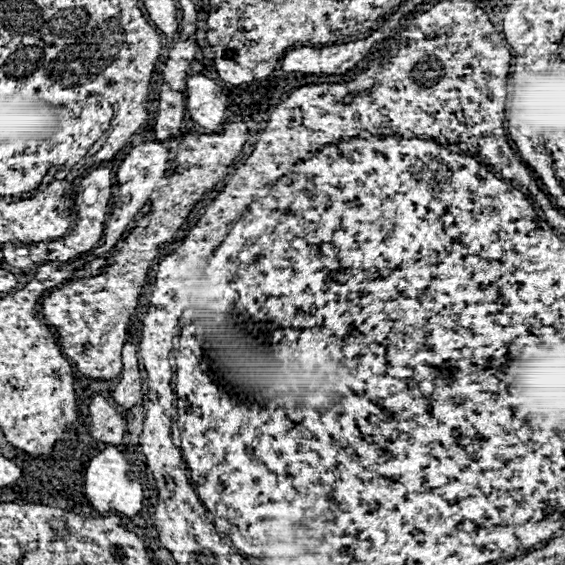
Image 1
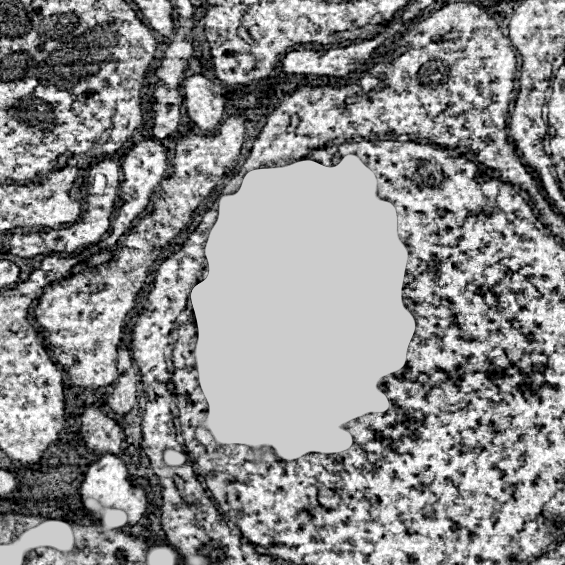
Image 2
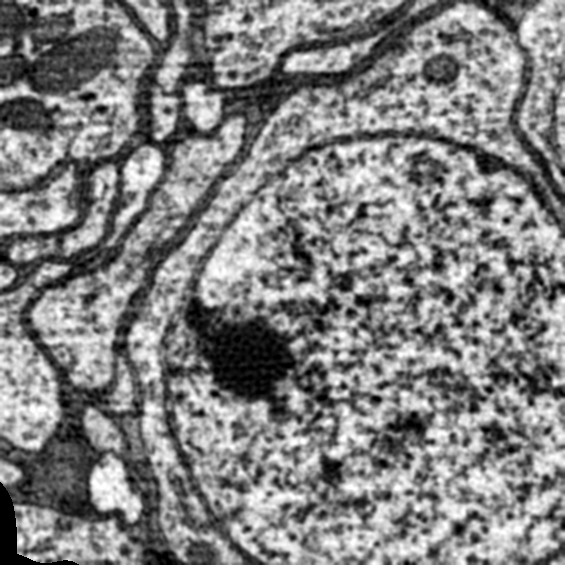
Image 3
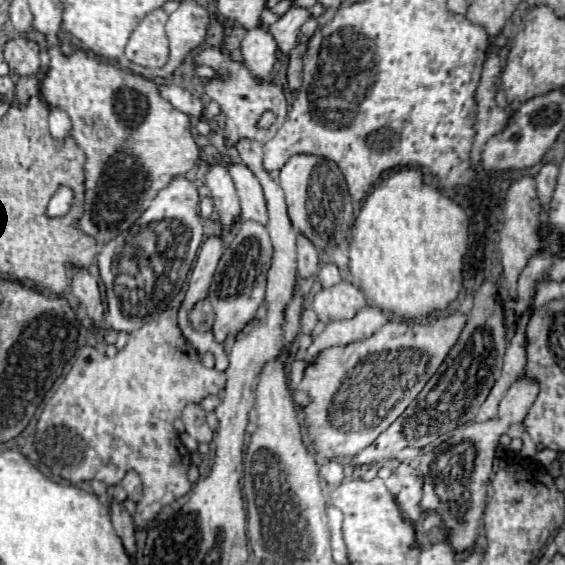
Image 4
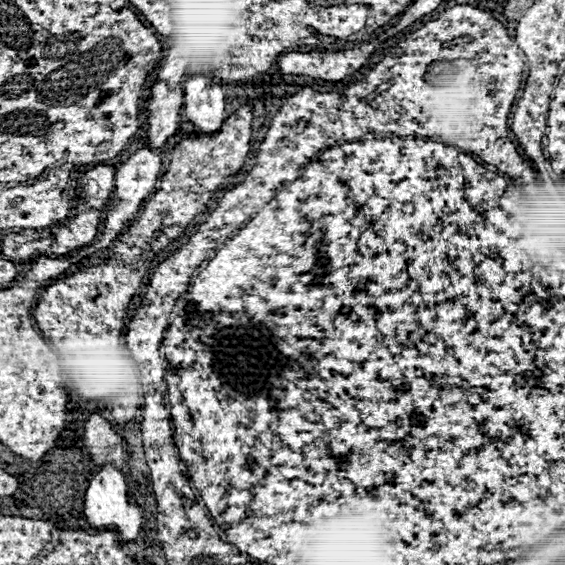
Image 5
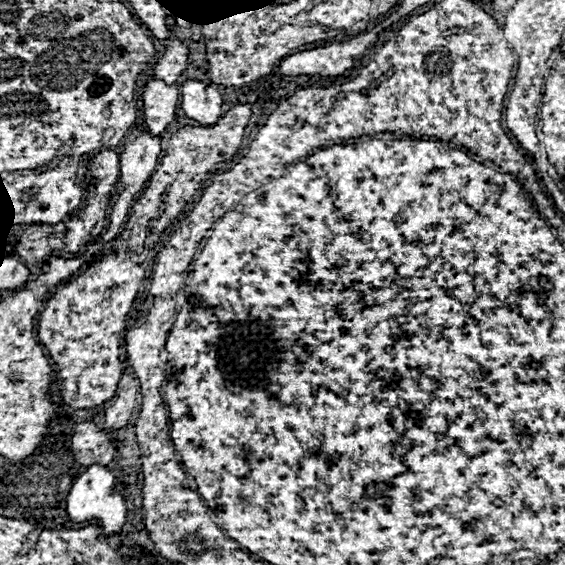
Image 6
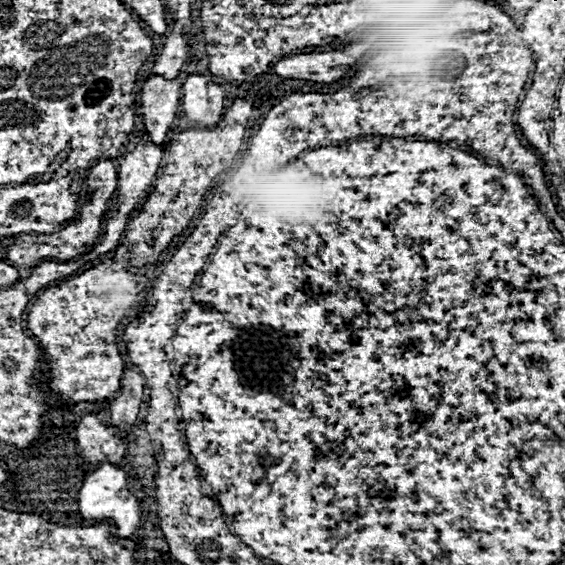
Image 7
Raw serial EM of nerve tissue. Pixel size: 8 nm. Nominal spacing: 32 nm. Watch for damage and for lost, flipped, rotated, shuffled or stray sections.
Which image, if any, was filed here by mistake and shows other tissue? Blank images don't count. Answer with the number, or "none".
4

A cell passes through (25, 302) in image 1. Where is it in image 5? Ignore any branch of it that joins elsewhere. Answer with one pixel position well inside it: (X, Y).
(24, 383)

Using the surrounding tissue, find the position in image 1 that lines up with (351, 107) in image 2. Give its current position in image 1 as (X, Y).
(353, 103)

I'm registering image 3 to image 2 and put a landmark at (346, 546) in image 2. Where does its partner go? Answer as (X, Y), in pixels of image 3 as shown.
(338, 553)

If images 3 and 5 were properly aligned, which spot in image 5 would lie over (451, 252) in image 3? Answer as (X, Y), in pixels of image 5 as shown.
(455, 260)

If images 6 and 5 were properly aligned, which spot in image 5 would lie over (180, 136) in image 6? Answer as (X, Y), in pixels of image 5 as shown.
(182, 147)

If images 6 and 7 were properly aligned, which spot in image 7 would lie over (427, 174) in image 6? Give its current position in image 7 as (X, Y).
(419, 173)

